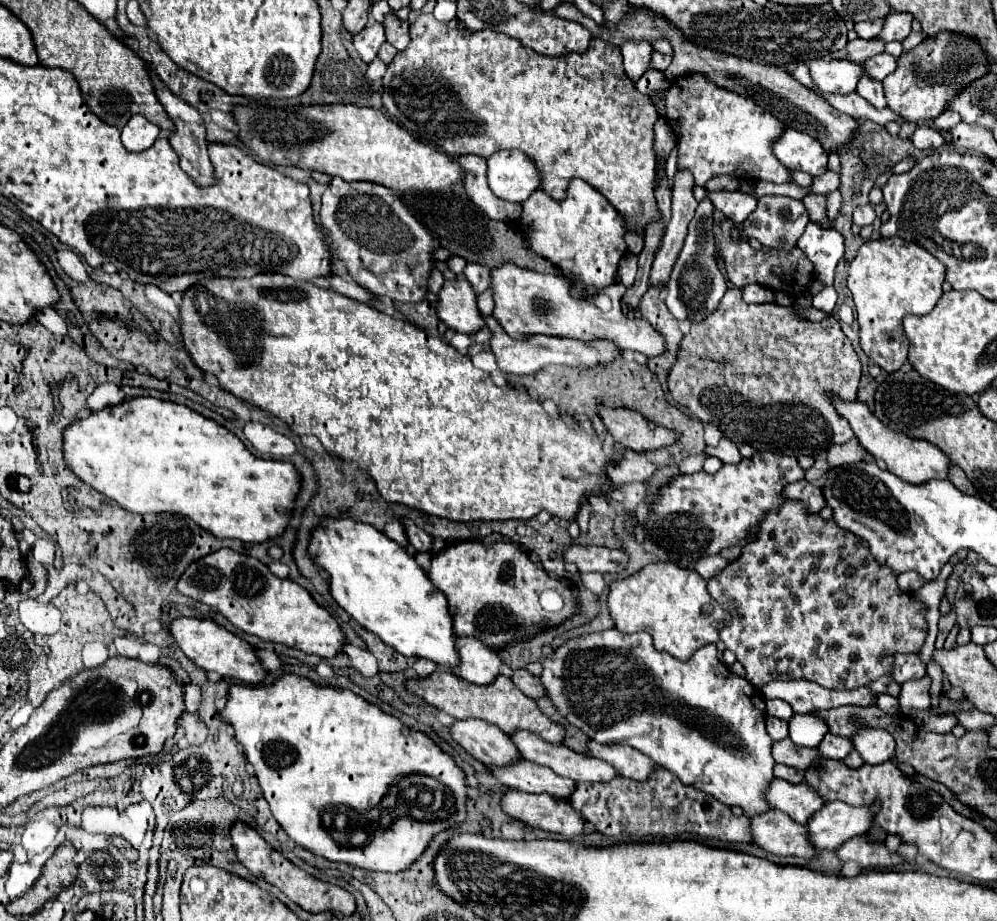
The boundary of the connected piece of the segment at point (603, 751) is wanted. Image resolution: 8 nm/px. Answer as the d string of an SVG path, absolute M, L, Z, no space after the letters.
M589 740L587 754L611 764L621 776L627 776L633 780L649 778L649 770L653 770L653 766L655 766L655 762L651 758L645 758L641 752L633 750L631 746L621 746L621 744L603 746L603 744Z

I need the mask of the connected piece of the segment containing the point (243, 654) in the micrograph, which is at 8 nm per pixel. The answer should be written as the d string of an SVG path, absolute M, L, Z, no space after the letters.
M177 618L169 624L169 632L175 638L181 652L199 668L207 672L217 672L225 678L235 678L245 684L259 684L265 678L265 670L261 668L259 658L255 656L253 646L249 646L239 636L227 632L223 626L215 624L213 620L201 618Z

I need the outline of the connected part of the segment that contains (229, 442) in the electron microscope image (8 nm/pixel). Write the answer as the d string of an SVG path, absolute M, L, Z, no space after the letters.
M149 396L123 400L69 424L63 430L63 460L79 480L129 512L183 514L217 538L239 538L243 542L263 542L279 536L289 522L293 500L299 492L299 474L293 464L255 458L221 424L187 406Z

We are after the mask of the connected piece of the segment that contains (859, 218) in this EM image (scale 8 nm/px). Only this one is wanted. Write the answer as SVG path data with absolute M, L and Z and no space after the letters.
M863 204L863 206L855 208L853 222L857 226L869 226L869 224L873 224L873 220L875 220L875 210L873 210L871 204Z

